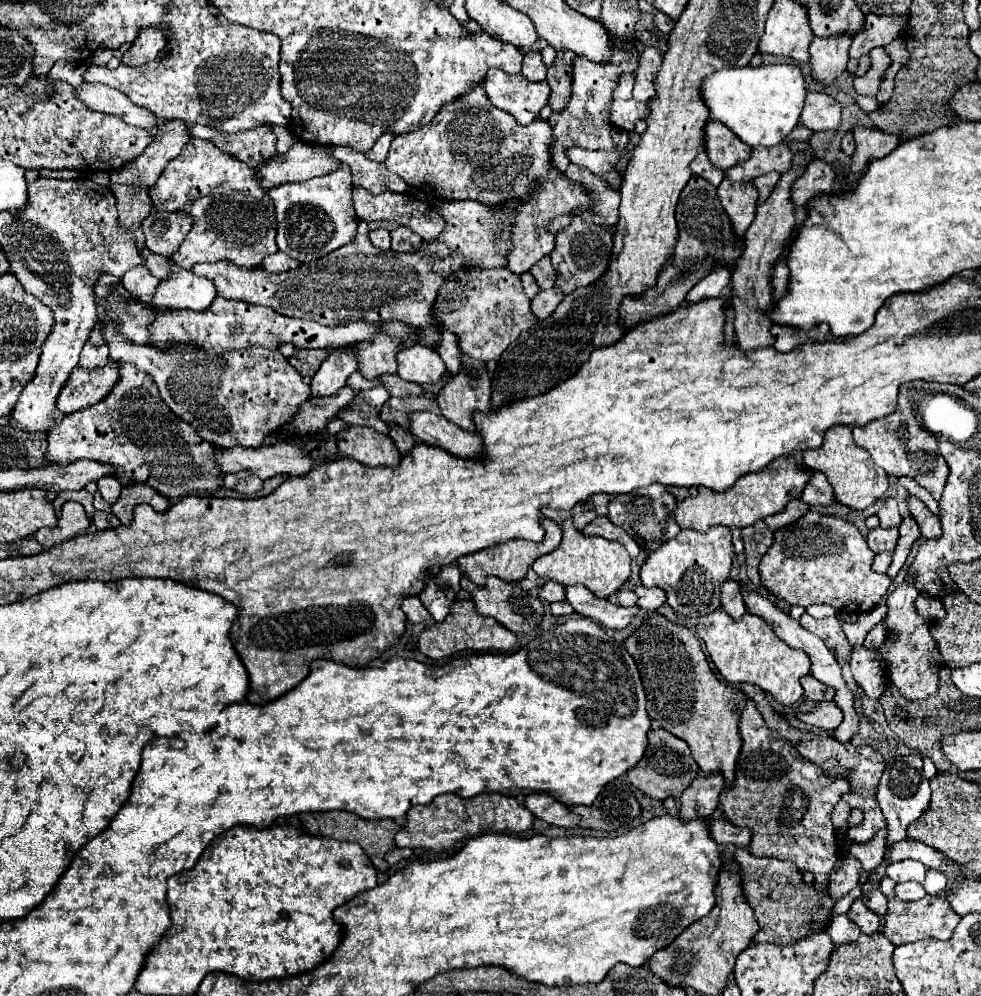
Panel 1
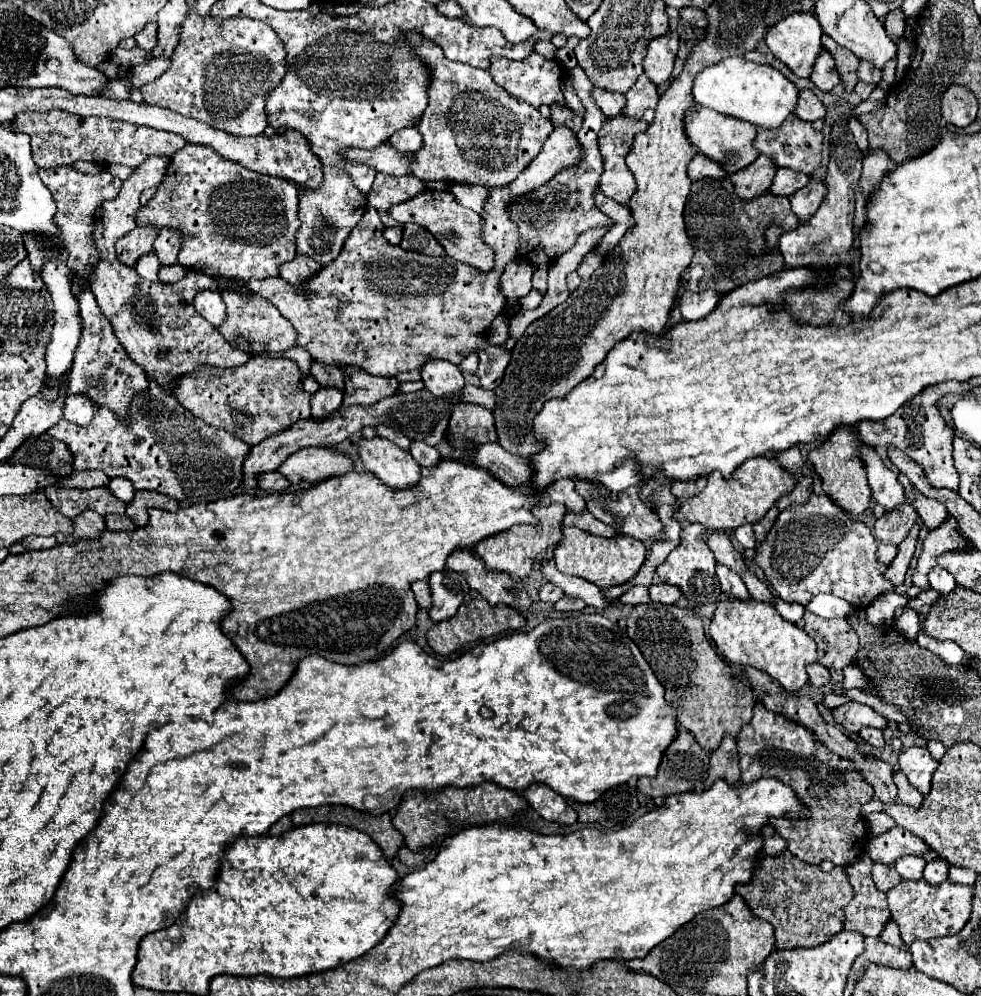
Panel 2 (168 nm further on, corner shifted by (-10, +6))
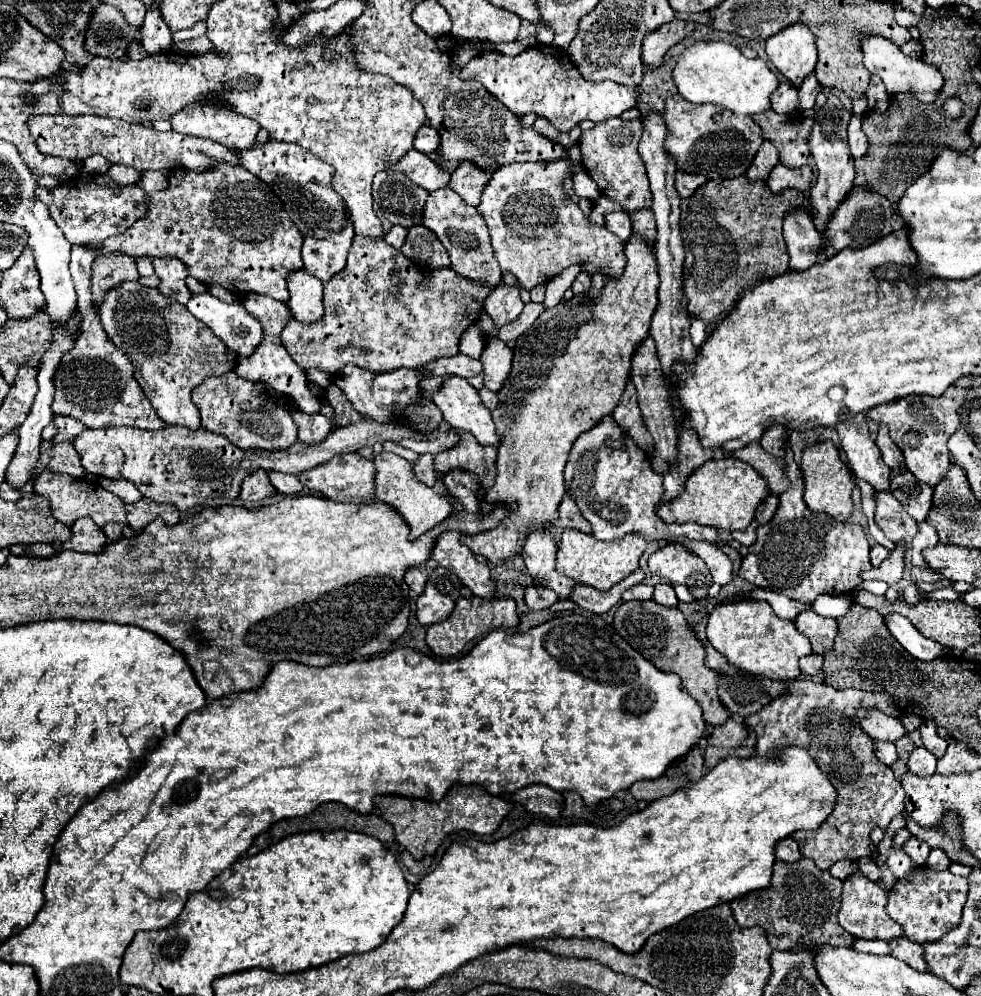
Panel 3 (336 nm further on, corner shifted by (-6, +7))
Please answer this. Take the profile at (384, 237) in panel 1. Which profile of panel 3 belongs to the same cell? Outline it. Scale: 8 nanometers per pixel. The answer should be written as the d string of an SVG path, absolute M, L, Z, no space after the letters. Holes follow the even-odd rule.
M392 226L386 234L384 234L384 240L388 244L392 244L394 248L400 248L404 244L404 238L406 238L406 228L402 226Z

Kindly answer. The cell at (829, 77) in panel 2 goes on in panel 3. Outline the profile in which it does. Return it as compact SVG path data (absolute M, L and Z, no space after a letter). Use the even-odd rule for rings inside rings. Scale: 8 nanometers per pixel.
M812 72L810 76L806 76L806 80L800 86L800 110L802 112L808 112L814 106L818 92L822 92L822 86L818 84L818 80L816 80L816 76Z

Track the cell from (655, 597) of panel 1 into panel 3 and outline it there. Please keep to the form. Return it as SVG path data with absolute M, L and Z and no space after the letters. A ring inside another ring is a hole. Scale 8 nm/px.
M666 582L656 584L654 586L654 602L662 604L662 606L678 606L678 598L676 598L674 588Z

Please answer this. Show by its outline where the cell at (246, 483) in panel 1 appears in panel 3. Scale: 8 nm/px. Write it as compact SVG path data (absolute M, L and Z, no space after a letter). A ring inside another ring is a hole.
M268 472L270 484L280 492L280 494L288 494L294 496L298 492L302 492L302 484L298 482L298 478L294 474L282 474L282 472Z

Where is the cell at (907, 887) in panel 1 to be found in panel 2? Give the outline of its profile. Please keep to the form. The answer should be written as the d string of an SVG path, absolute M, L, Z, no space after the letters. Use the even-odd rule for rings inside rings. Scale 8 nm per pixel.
M936 857L934 861L930 861L930 863L926 865L926 869L924 869L924 879L930 881L932 885L938 885L938 883L942 883L942 881L948 879L948 869L950 869L950 865L948 865L946 861L942 861L940 857Z

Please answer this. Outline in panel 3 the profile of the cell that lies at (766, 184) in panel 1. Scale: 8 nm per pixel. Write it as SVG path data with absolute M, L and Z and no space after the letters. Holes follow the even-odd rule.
M776 164L774 170L770 172L770 178L766 180L772 192L780 192L786 188L796 188L804 192L810 188L810 182L812 182L812 170L808 164L802 168L788 168L784 164Z

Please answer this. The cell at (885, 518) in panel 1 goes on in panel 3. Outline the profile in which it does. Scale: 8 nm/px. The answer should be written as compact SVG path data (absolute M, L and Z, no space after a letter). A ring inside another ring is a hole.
M844 412L836 430L840 436L840 446L848 456L848 464L854 476L870 482L876 492L888 492L890 468L882 462L880 448L868 434L868 422L864 414L850 416L848 412Z

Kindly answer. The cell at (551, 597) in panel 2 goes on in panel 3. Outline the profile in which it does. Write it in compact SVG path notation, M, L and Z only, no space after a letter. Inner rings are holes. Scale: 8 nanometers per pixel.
M532 584L526 588L526 594L524 594L524 602L530 610L544 610L544 608L550 608L554 602L558 600L558 596L546 588L546 586L540 586L540 584Z

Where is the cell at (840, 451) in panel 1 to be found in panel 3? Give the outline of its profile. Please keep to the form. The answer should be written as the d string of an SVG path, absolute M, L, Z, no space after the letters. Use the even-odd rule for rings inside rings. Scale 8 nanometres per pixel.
M832 440L808 446L802 456L802 474L806 480L806 490L804 490L804 500L810 510L814 512L826 512L834 516L838 522L846 522L852 514L854 502L852 502L852 490L854 490L854 480L852 480L852 470L848 464L842 462L840 450L834 446Z

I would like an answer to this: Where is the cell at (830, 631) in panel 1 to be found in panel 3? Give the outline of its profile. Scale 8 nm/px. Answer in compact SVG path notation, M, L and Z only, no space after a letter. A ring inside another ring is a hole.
M804 610L794 622L796 628L812 642L812 650L816 654L826 654L834 648L834 638L838 634L838 624L834 618L824 618L812 610Z

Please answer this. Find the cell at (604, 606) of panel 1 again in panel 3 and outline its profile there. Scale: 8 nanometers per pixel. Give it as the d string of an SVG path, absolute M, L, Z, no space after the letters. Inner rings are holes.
M536 530L528 534L522 558L526 562L528 574L534 580L538 580L542 586L552 588L560 598L570 598L570 592L574 590L574 580L554 570L556 542L552 540L552 534L548 530Z

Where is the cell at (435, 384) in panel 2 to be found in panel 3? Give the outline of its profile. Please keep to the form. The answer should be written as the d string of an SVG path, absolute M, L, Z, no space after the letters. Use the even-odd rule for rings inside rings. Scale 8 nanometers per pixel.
M446 378L442 388L432 394L432 402L442 410L444 420L452 428L470 432L480 444L498 446L500 440L488 408L482 404L478 390L472 388L464 378Z

